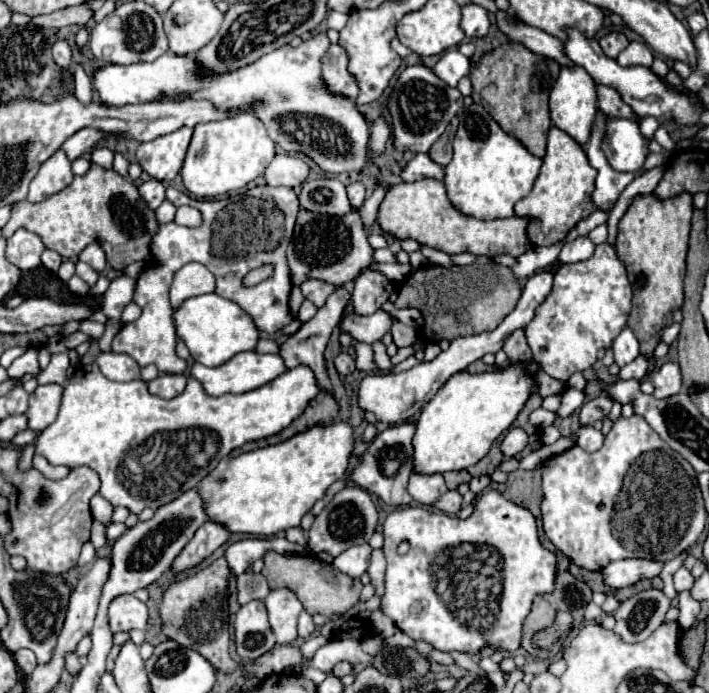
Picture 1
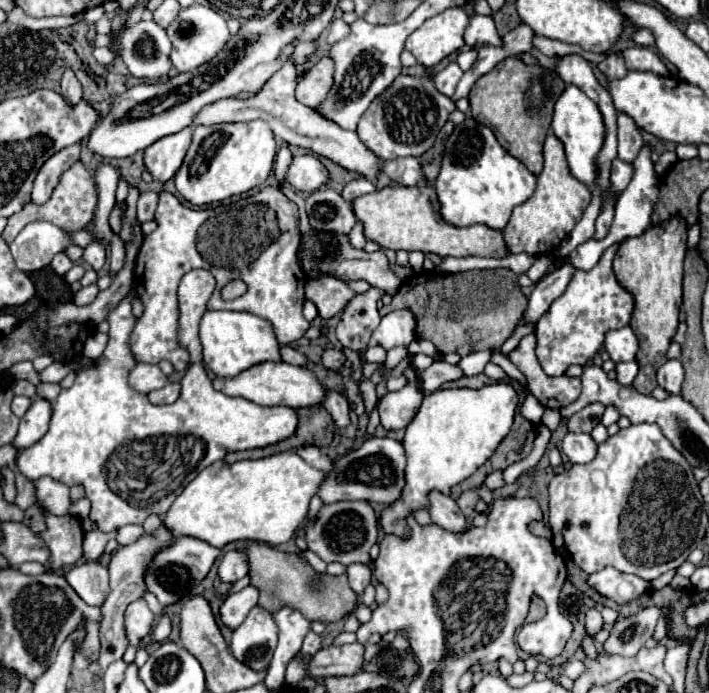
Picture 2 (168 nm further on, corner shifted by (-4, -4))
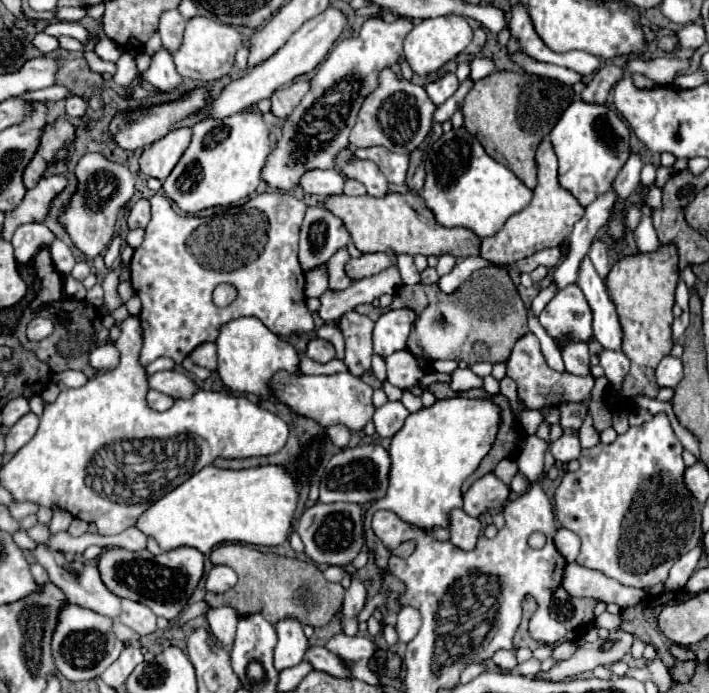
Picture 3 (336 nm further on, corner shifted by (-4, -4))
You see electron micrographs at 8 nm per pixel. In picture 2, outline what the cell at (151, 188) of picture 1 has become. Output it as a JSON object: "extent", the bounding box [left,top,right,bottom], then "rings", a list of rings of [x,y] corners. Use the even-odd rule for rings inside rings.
{"extent":[137,192,159,222],"rings":[[[141,192],[139,202],[137,202],[137,220],[139,222],[153,220],[157,202],[159,202],[159,194],[157,192]]]}

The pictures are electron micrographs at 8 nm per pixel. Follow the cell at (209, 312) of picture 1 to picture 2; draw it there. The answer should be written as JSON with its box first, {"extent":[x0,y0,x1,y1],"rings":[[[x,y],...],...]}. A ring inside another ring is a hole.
{"extent":[199,310,279,378],"rings":[[[207,310],[199,322],[199,338],[203,346],[203,364],[223,378],[233,378],[245,368],[265,360],[279,360],[279,344],[271,324],[251,312]]]}

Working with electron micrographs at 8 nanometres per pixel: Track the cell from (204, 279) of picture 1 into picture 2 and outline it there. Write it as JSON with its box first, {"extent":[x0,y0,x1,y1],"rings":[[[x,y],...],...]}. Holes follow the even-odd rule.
{"extent":[17,270,297,532],"rings":[[[191,270],[181,278],[179,284],[179,346],[189,350],[191,366],[181,380],[181,396],[173,404],[155,406],[145,394],[135,392],[127,384],[129,368],[135,366],[131,350],[127,346],[129,334],[135,326],[131,314],[131,300],[135,292],[127,294],[115,310],[111,310],[109,322],[109,342],[103,356],[91,366],[77,374],[71,388],[61,390],[59,398],[53,402],[53,418],[47,434],[33,446],[25,448],[17,456],[17,470],[29,478],[37,480],[41,476],[51,476],[67,486],[83,484],[85,494],[91,500],[91,518],[99,524],[99,530],[111,532],[125,524],[143,524],[149,514],[165,514],[171,502],[183,492],[183,488],[207,466],[223,460],[229,452],[263,448],[279,440],[289,438],[297,428],[297,412],[289,406],[259,406],[245,398],[229,398],[223,392],[213,390],[211,380],[205,374],[201,360],[201,342],[197,336],[199,320],[207,310],[207,302],[215,290],[215,278],[209,270]]]}

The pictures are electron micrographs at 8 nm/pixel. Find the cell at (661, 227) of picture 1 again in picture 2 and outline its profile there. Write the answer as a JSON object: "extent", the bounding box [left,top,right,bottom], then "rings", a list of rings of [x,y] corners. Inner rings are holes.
{"extent":[613,214,687,394],"rings":[[[679,214],[669,220],[647,228],[641,236],[625,238],[613,260],[613,270],[621,286],[625,286],[635,298],[635,310],[631,316],[631,330],[641,340],[637,352],[639,374],[633,382],[635,390],[651,394],[657,386],[655,374],[661,364],[667,362],[667,348],[679,324],[681,286],[683,286],[683,260],[687,252],[687,224]]]}

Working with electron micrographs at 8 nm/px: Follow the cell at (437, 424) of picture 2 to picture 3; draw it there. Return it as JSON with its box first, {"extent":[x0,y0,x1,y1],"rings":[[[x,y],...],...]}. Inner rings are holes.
{"extent":[365,398,499,570],"rings":[[[447,398],[431,408],[409,414],[405,426],[391,438],[391,474],[387,494],[375,500],[365,512],[365,546],[375,556],[375,566],[387,570],[387,550],[371,530],[371,516],[377,510],[395,512],[413,528],[431,532],[435,526],[449,526],[449,512],[463,506],[461,484],[487,456],[499,428],[499,408],[491,400]]]}

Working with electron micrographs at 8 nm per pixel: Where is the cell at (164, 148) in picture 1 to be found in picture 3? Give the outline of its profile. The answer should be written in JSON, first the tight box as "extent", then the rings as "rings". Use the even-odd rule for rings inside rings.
{"extent":[139,128,191,182],"rings":[[[177,128],[171,134],[165,134],[163,138],[159,138],[159,142],[153,142],[143,150],[139,158],[141,172],[145,176],[153,176],[163,182],[167,174],[173,170],[175,162],[179,162],[189,142],[191,142],[191,128]]]}

